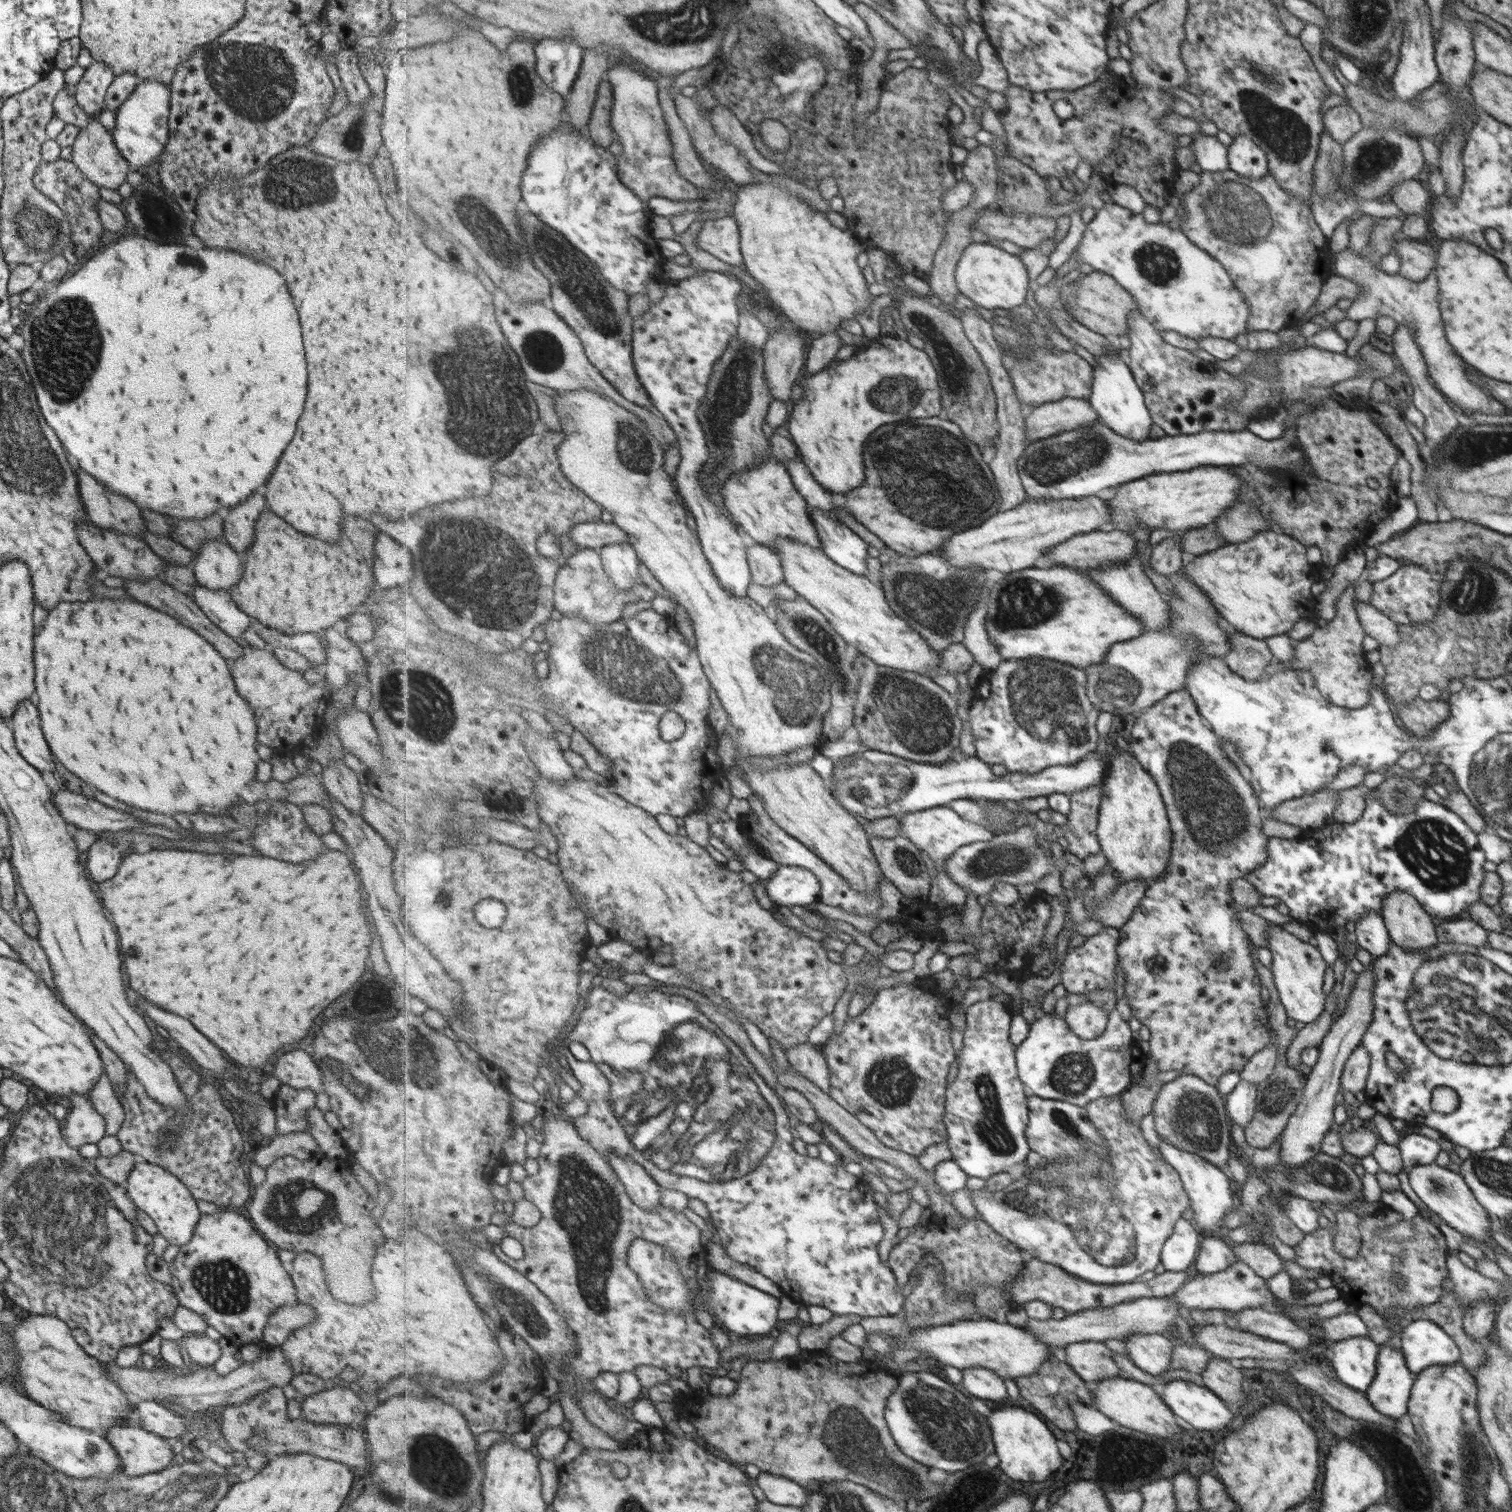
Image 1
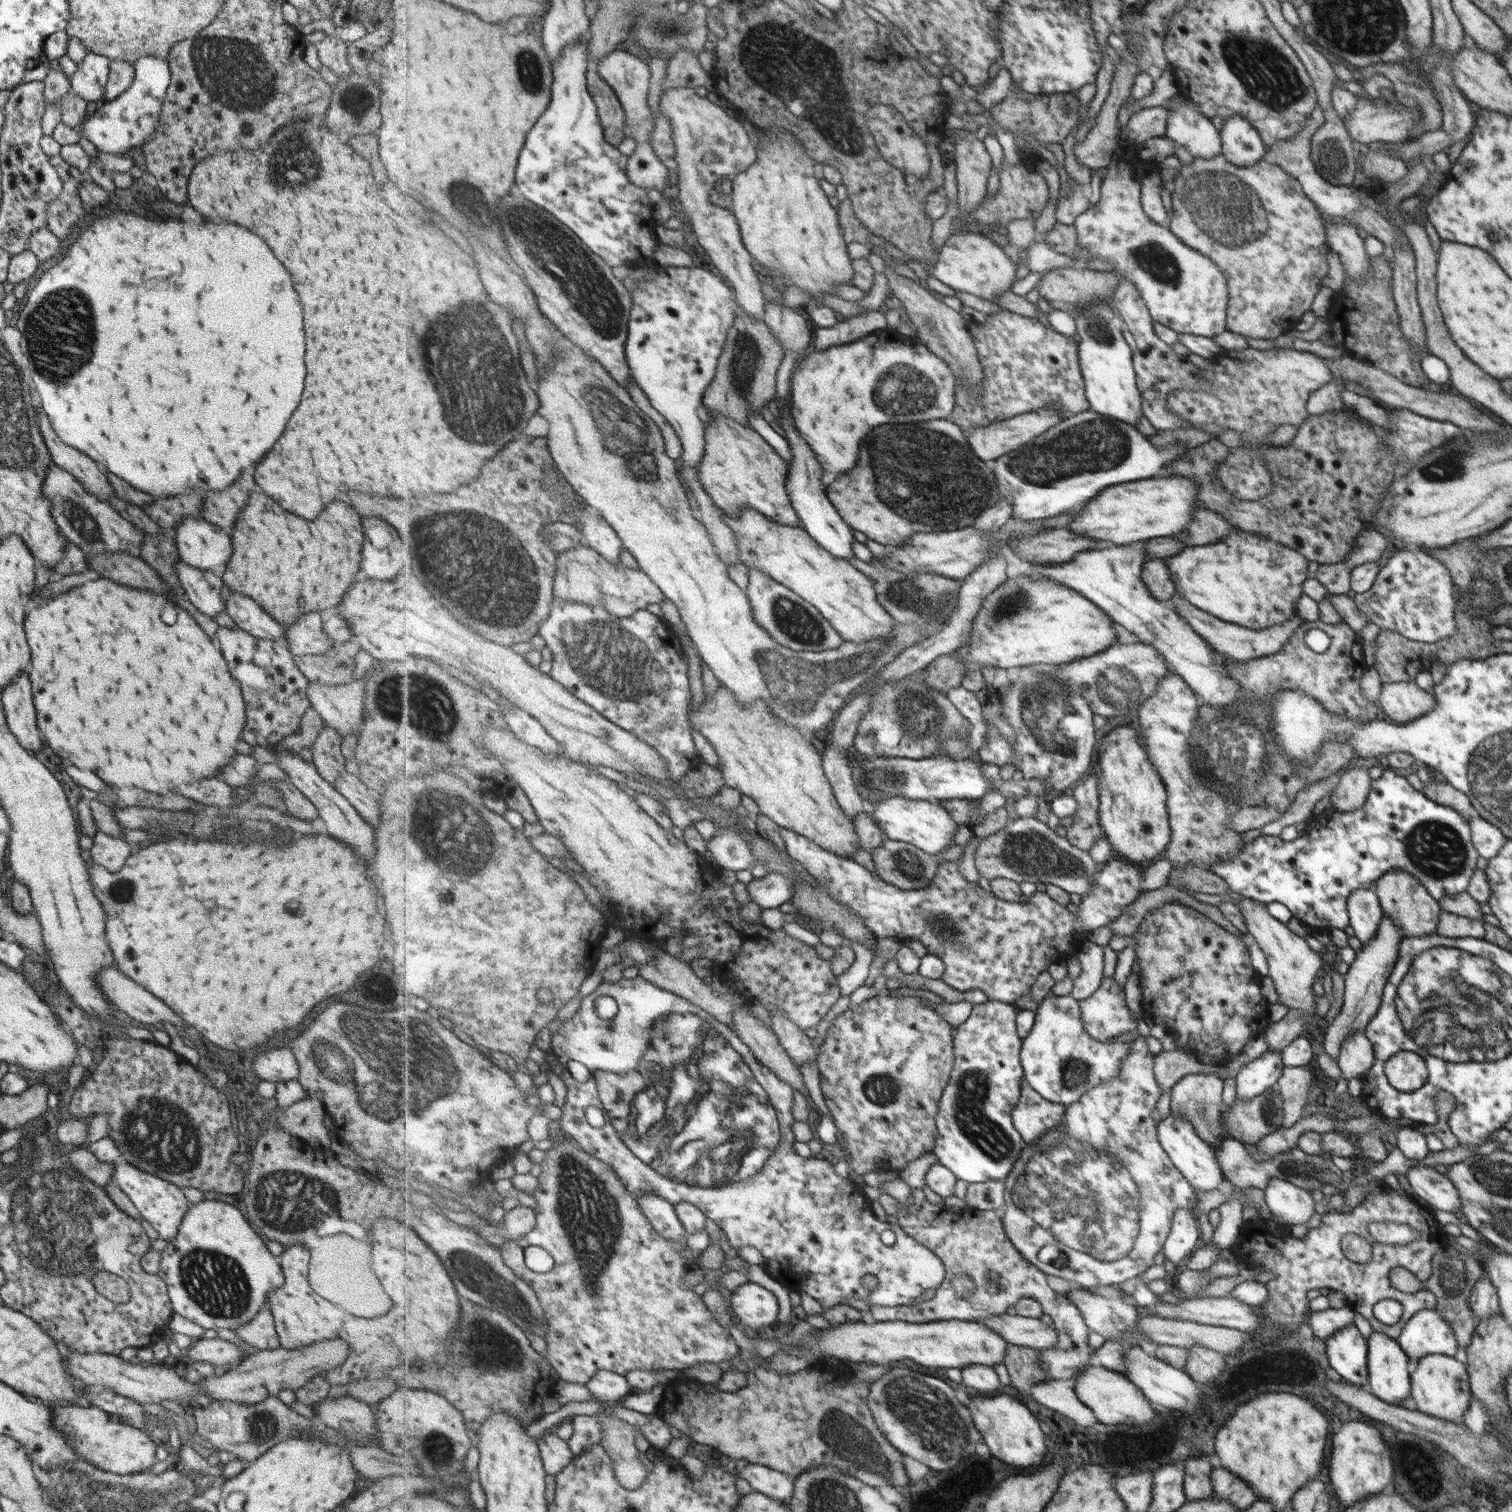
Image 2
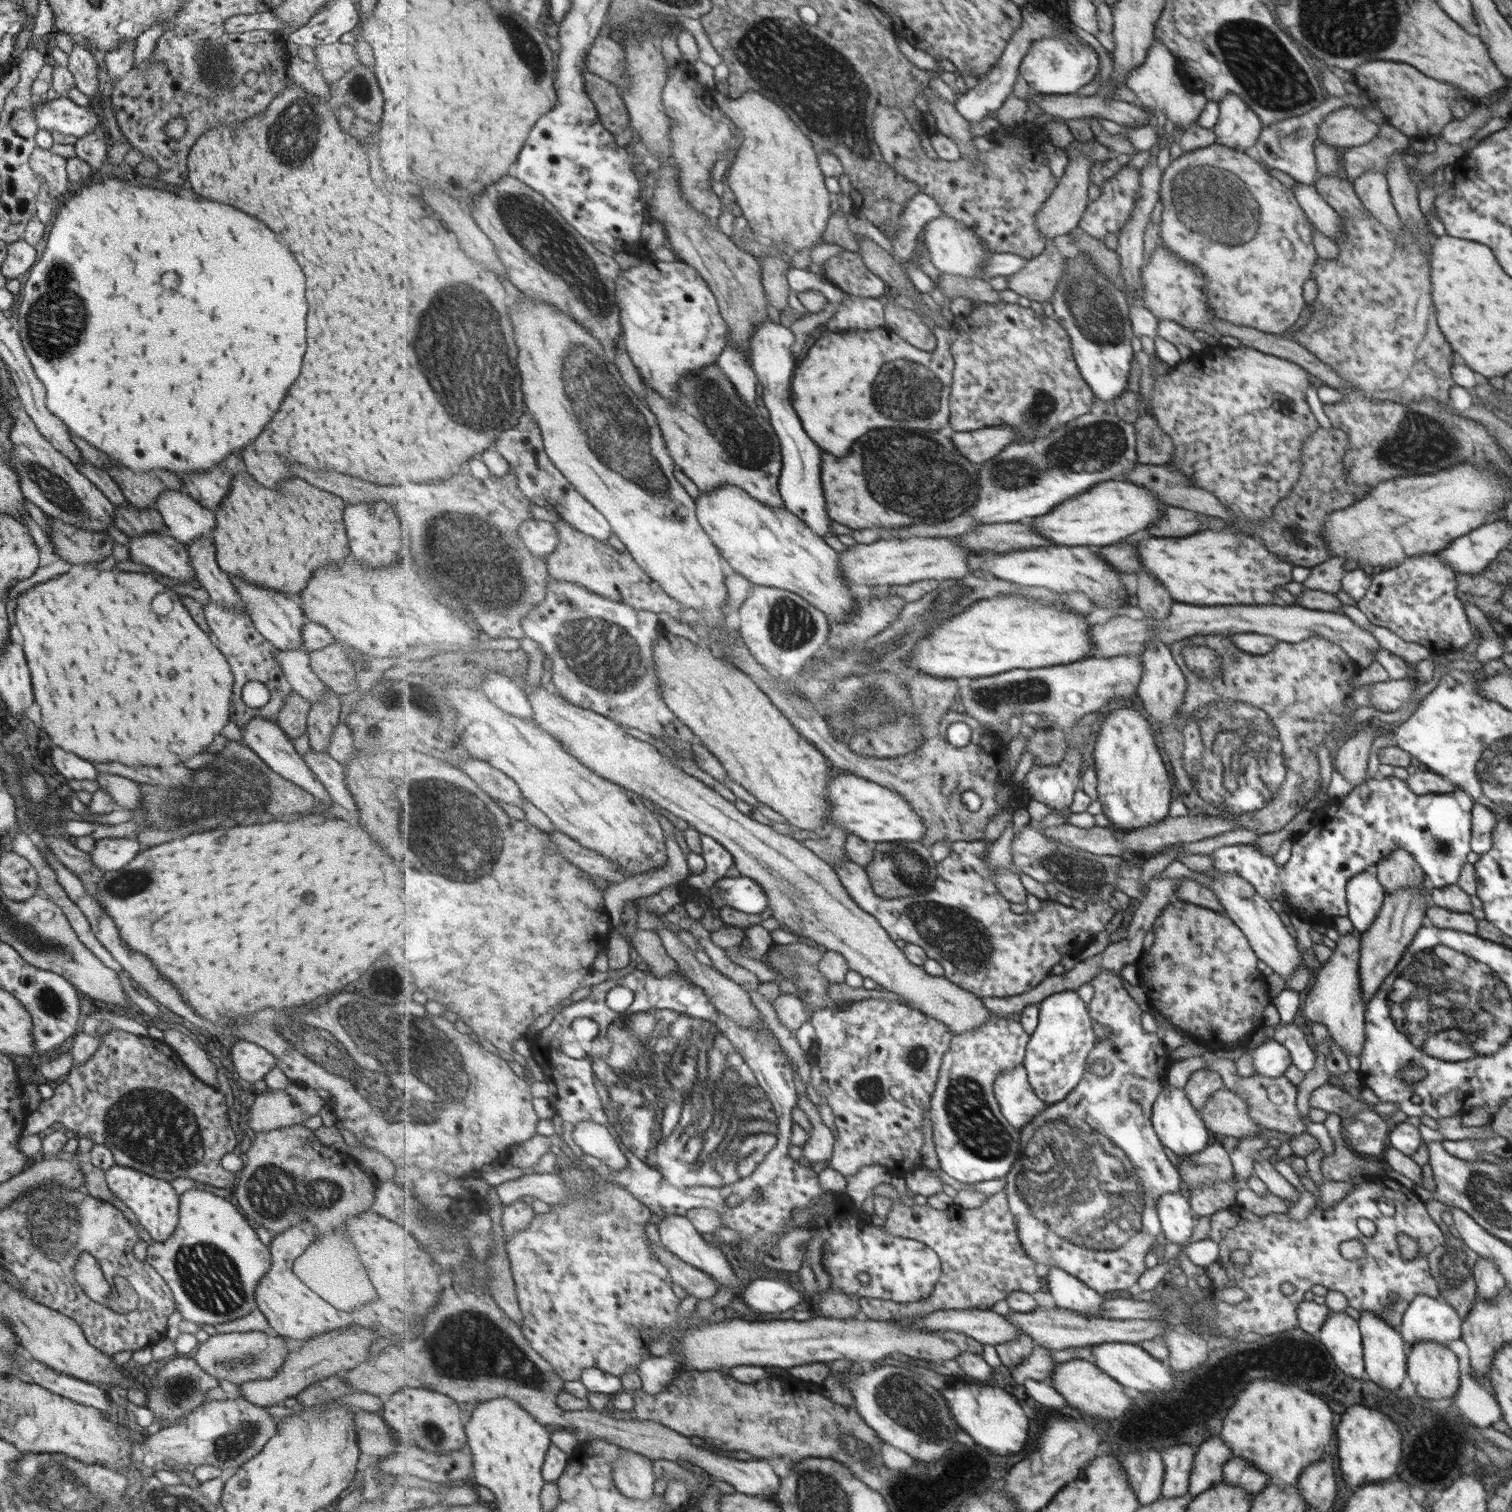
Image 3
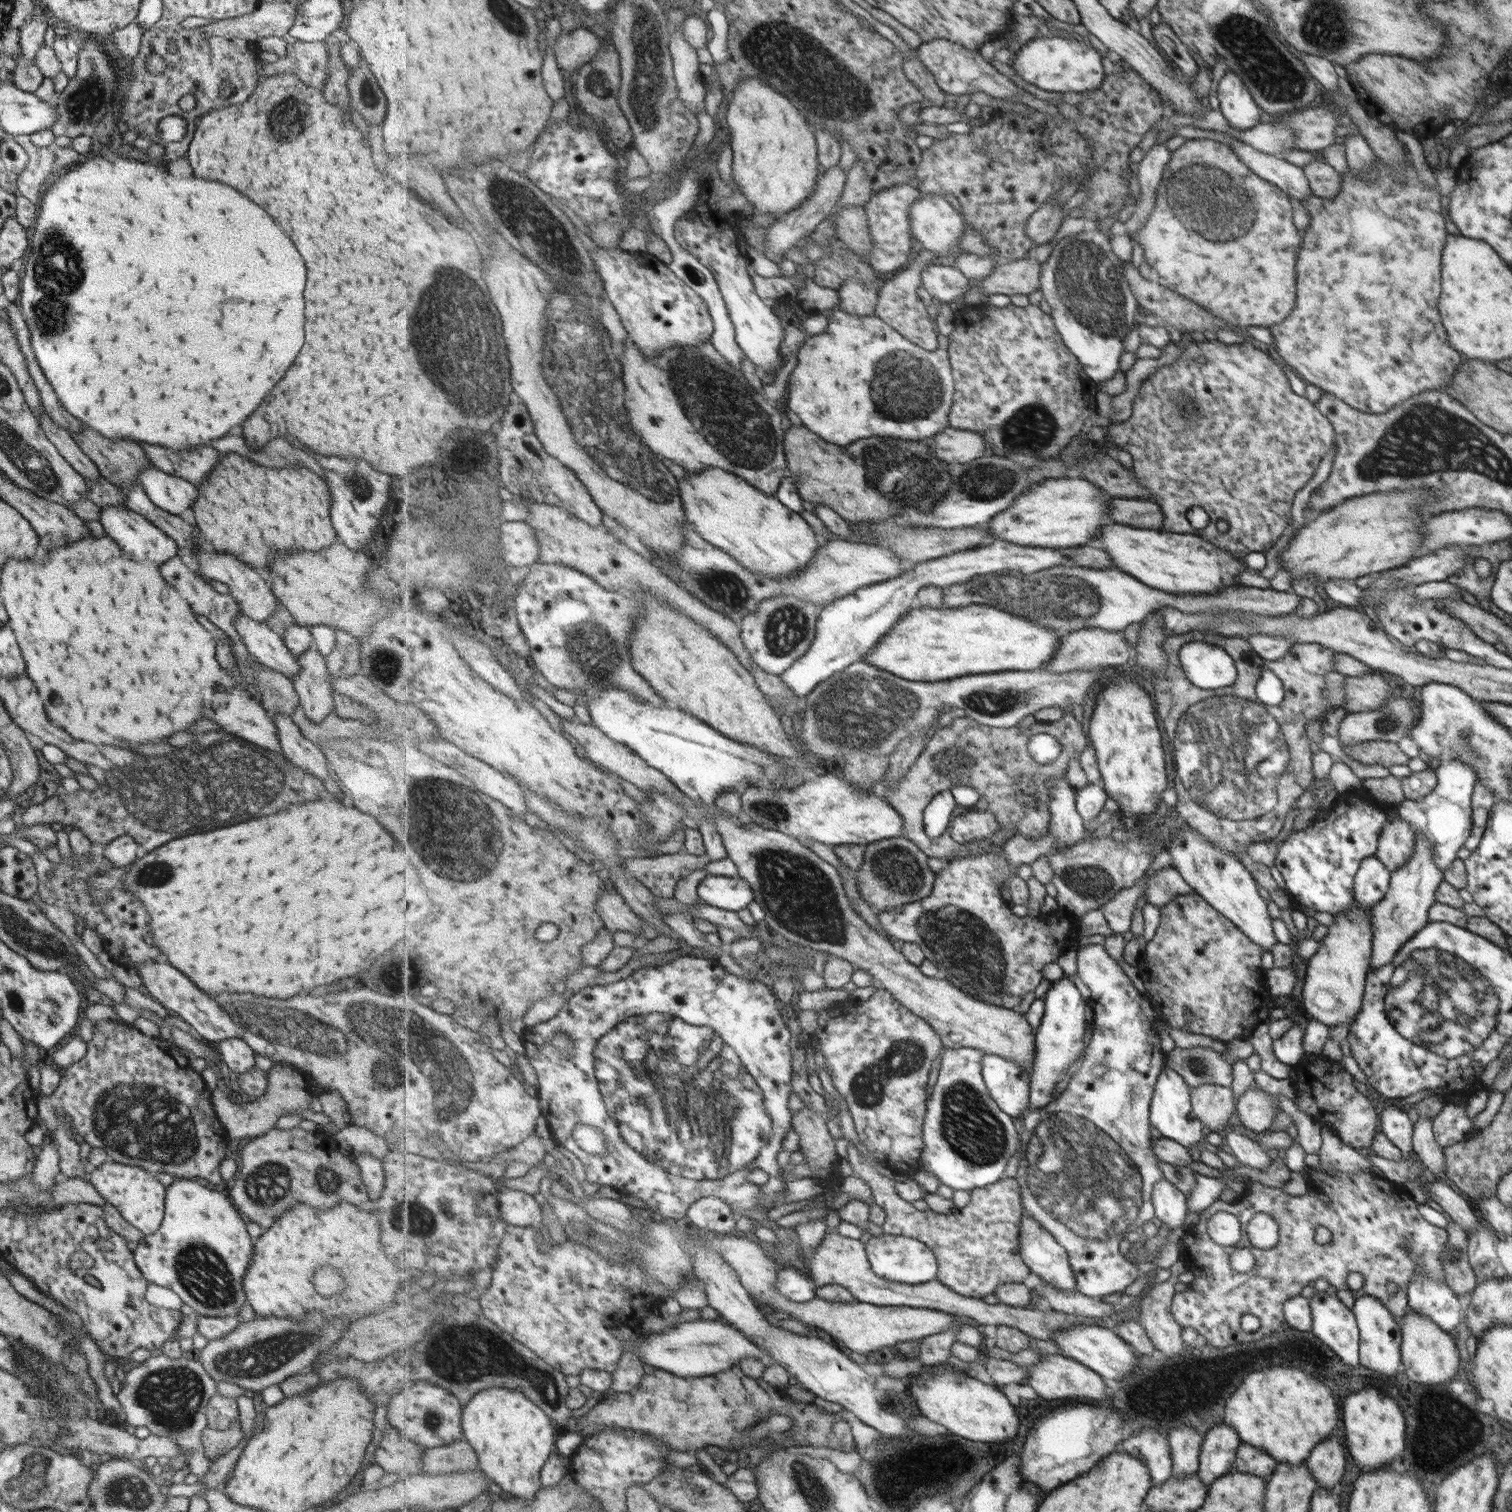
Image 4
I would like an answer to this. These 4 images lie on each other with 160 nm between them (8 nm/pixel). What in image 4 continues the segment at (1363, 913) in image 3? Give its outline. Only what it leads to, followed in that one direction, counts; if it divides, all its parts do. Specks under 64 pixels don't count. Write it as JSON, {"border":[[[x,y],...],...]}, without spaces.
{"border":[[[1374,854],[1371,857],[1365,857],[1357,869],[1352,888],[1353,899],[1360,909],[1371,910],[1376,901],[1384,896],[1390,879],[1391,872]]]}

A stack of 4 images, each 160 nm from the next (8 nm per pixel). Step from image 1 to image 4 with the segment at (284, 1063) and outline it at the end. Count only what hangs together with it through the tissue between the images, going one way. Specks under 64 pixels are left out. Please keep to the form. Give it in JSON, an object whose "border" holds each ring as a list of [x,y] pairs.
{"border":[[[229,1038],[227,1040],[217,1041],[217,1049],[215,1049],[222,1063],[225,1065],[225,1070],[231,1070],[231,1073],[243,1074],[251,1068],[255,1068],[253,1058],[255,1052],[243,1040]]]}

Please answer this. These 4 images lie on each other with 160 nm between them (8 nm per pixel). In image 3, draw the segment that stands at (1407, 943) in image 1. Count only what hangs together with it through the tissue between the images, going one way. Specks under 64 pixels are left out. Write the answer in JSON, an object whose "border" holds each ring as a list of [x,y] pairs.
{"border":[[[1392,850],[1386,857],[1381,857],[1374,866],[1376,877],[1385,890],[1385,896],[1395,893],[1397,889],[1422,890],[1429,906],[1431,904],[1430,892],[1422,888],[1425,874],[1418,862],[1406,850]]]}

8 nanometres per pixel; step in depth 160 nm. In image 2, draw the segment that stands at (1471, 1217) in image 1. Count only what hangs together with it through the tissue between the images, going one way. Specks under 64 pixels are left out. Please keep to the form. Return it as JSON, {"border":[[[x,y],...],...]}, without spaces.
{"border":[[[1416,1163],[1404,1172],[1404,1176],[1415,1196],[1425,1200],[1433,1209],[1451,1212],[1462,1219],[1457,1191],[1444,1174],[1435,1171],[1434,1167]]]}

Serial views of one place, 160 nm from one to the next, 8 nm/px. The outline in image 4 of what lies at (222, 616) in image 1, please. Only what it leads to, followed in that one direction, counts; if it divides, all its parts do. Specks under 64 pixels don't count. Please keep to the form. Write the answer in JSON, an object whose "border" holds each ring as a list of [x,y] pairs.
{"border":[[[105,506],[99,508],[99,523],[105,534],[117,542],[117,546],[122,552],[125,551],[137,559],[150,560],[158,568],[175,556],[178,549],[175,542],[165,536],[159,528],[150,524],[143,516],[128,510],[127,507]]]}

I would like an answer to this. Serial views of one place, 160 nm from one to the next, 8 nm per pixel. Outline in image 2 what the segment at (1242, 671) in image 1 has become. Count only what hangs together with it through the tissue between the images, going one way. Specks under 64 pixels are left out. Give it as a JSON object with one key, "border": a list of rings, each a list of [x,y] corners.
{"border":[[[1173,592],[1172,597],[1168,600],[1173,604],[1177,614],[1189,624],[1189,626],[1199,635],[1206,644],[1217,652],[1221,657],[1227,656],[1233,662],[1245,663],[1247,660],[1255,660],[1263,656],[1278,652],[1291,638],[1293,630],[1295,630],[1300,620],[1285,621],[1284,623],[1271,625],[1270,627],[1261,630],[1251,630],[1239,625],[1223,622],[1216,619],[1214,616],[1195,608],[1188,600],[1181,598],[1176,592]]]}

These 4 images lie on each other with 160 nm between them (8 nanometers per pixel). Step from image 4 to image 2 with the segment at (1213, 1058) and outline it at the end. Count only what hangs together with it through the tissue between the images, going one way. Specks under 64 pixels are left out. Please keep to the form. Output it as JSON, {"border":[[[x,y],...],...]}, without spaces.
{"border":[[[1213,1073],[1186,1074],[1170,1088],[1170,1112],[1172,1115],[1183,1117],[1187,1120],[1195,1132],[1197,1138],[1201,1138],[1215,1150],[1221,1141],[1230,1139],[1223,1134],[1221,1122],[1219,1122],[1219,1106],[1221,1106],[1221,1080]]]}

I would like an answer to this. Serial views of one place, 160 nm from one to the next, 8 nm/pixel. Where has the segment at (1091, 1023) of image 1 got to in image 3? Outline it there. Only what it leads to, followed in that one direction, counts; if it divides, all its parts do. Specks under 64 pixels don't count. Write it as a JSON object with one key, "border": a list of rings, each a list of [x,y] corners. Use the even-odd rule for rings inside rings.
{"border":[[[1106,970],[1096,972],[1090,978],[1093,997],[1086,1004],[1088,1018],[1105,1027],[1105,1030],[1109,1028],[1109,1036],[1096,1039],[1096,1045],[1088,1054],[1088,1064],[1091,1066],[1096,1060],[1109,1062],[1109,1074],[1096,1076],[1090,1068],[1083,1071],[1079,1082],[1064,1101],[1048,1105],[1020,1130],[1022,1157],[1006,1177],[1005,1187],[1027,1254],[1039,1266],[1060,1266],[1069,1276],[1077,1277],[1101,1295],[1127,1290],[1146,1270],[1143,1256],[1147,1246],[1151,1246],[1157,1236],[1160,1223],[1155,1216],[1155,1206],[1148,1204],[1155,1204],[1163,1194],[1179,1188],[1179,1174],[1165,1156],[1163,1146],[1149,1124],[1149,1110],[1161,1090],[1169,1058],[1155,1033],[1143,1032],[1139,1020],[1141,1010],[1123,988],[1123,980],[1117,973]],[[1131,1086],[1140,1088],[1140,1101],[1129,1097]]]}

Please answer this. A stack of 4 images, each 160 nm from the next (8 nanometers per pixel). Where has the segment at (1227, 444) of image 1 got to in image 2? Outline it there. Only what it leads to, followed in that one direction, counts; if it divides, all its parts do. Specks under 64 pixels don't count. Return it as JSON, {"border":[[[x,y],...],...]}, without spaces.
{"border":[[[1087,410],[1067,415],[1065,420],[1041,436],[1023,444],[1016,451],[999,457],[992,463],[998,484],[1007,490],[1007,494],[1003,498],[1006,497],[1007,501],[1013,503],[1012,519],[1037,521],[1059,517],[1059,514],[1063,514],[1065,511],[1074,513],[1081,510],[1097,493],[1103,492],[1109,485],[1120,485],[1160,476],[1164,466],[1183,457],[1186,450],[1186,446],[1182,446],[1182,444],[1155,448],[1133,427],[1133,424]]]}

